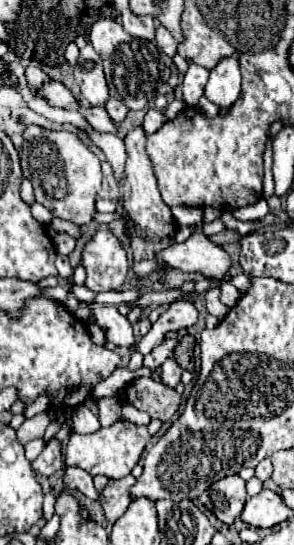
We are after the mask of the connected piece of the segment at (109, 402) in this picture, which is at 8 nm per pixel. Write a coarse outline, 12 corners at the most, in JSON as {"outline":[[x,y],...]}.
{"outline":[[101,398],[97,416],[103,426],[121,418],[117,398]]}

